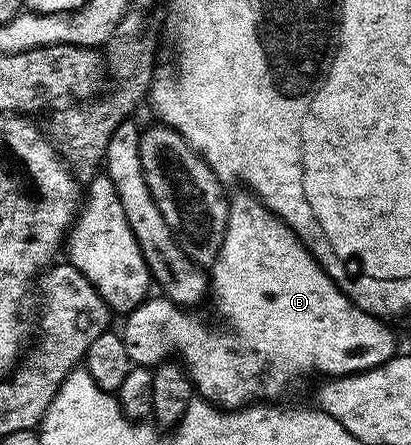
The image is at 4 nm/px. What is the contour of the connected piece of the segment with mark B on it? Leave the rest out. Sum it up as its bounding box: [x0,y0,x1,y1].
[120,190,395,410]

